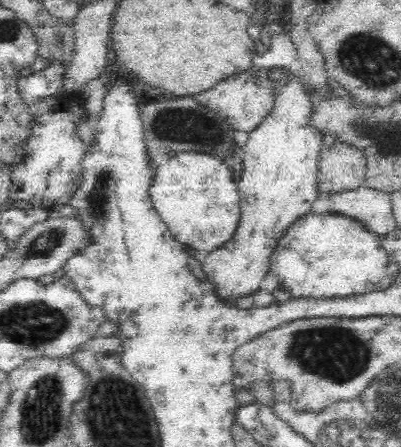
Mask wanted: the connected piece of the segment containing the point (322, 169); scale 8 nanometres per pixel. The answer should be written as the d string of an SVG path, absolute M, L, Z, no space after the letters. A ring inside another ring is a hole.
M337 140L328 149L322 149L317 175L318 190L321 193L354 190L370 181L367 169L367 156L355 142Z

